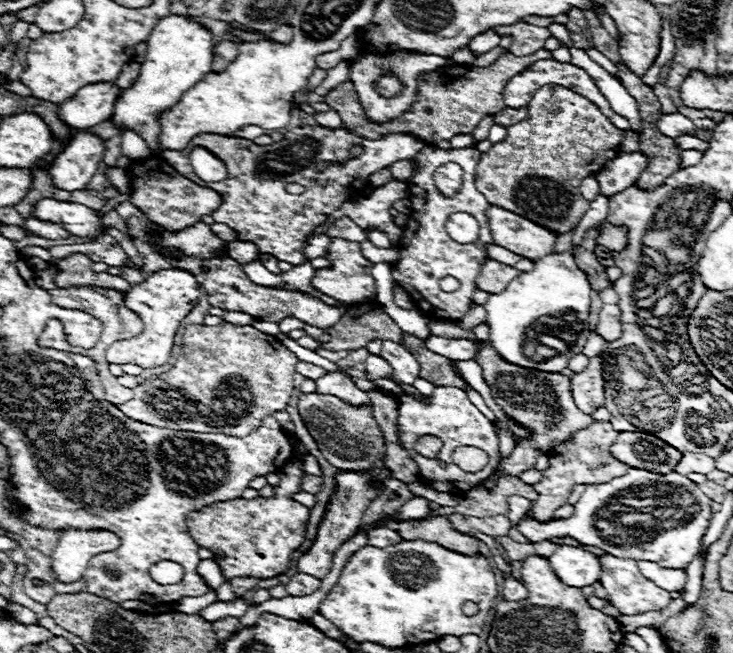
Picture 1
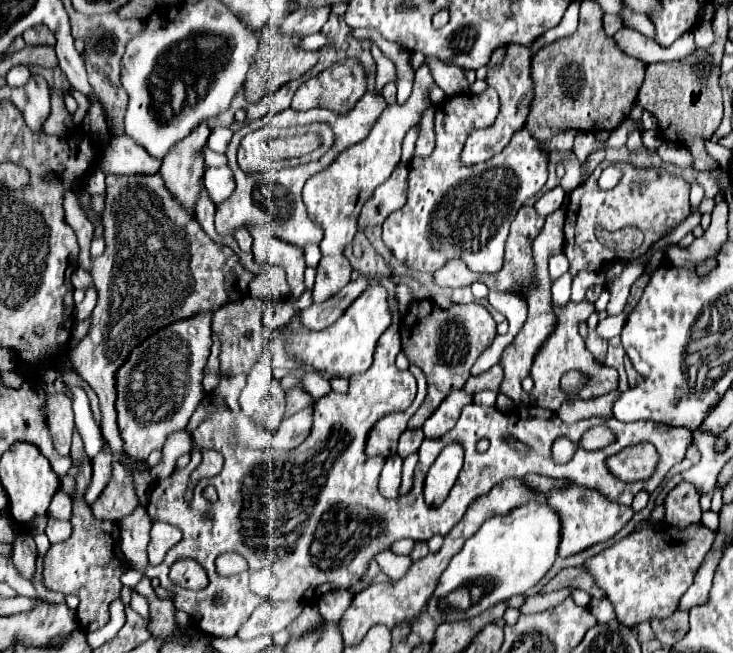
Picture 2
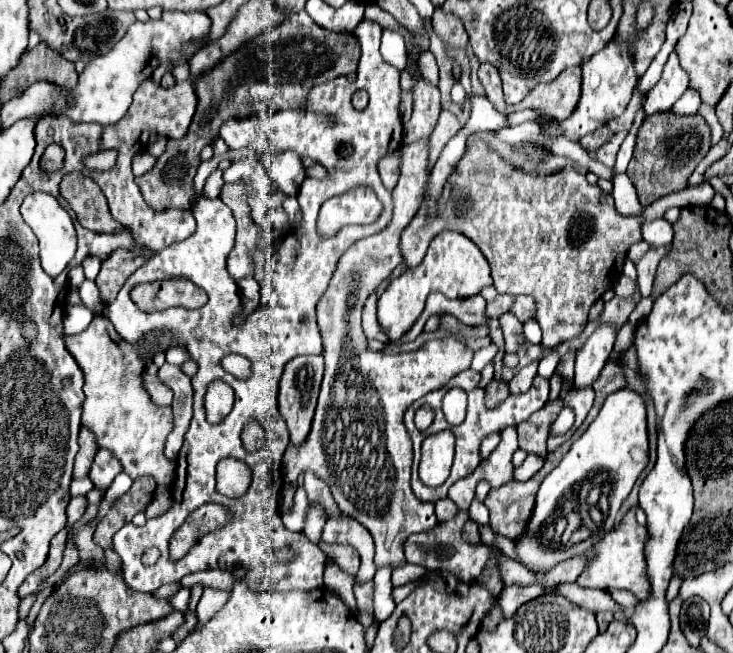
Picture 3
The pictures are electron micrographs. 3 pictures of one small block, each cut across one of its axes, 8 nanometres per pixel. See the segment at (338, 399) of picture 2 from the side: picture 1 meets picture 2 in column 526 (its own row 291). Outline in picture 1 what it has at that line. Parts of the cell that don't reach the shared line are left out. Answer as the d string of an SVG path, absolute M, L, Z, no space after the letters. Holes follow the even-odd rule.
M473 145L461 149L441 149L426 146L422 152L412 158L417 162L418 170L406 182L408 190L410 190L408 198L412 202L410 220L418 226L404 228L402 244L400 244L400 260L392 266L392 278L404 290L408 290L408 292L416 290L428 304L442 310L440 318L458 320L460 316L464 316L468 312L468 306L472 304L472 294L476 290L478 272L486 260L486 246L492 244L492 234L490 234L490 226L488 226L488 218L486 218L486 210L490 208L490 202L474 186L474 168L476 168L476 162L480 160L480 156L482 154ZM446 162L456 162L464 170L462 188L456 192L454 198L440 196L434 182L432 182L432 174L436 172L436 168L446 164ZM464 184L468 184L468 188L464 188ZM454 212L468 212L478 220L481 228L476 242L458 244L448 236L444 224L446 224L448 216ZM446 276L452 276L460 282L460 288L456 292L440 290L438 280L442 280Z

